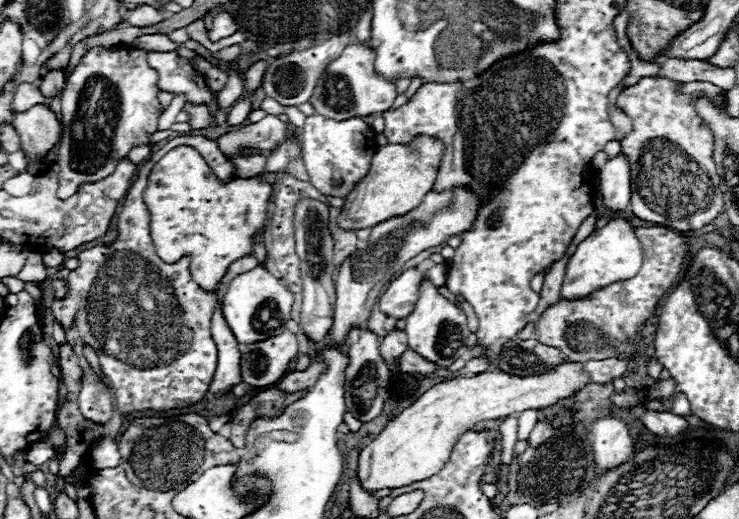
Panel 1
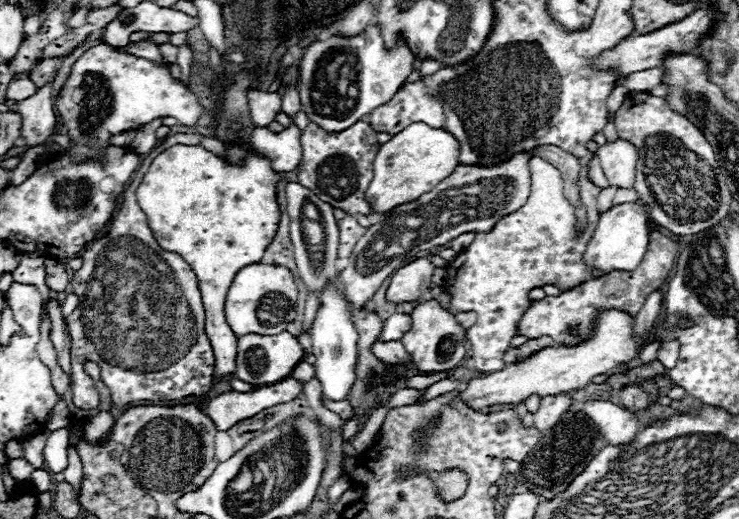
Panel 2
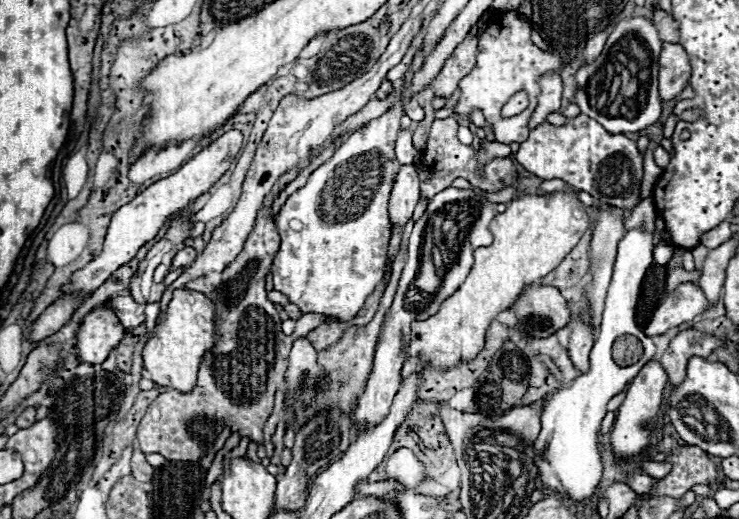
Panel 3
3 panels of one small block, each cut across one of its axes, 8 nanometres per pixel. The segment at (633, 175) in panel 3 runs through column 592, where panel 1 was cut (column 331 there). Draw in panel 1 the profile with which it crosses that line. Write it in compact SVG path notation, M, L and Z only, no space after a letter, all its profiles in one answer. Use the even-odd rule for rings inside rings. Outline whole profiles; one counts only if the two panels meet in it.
M318 114L306 118L302 126L302 160L310 178L310 184L332 198L346 198L352 188L368 174L370 160L376 152L376 132L362 118L350 118L336 122Z

